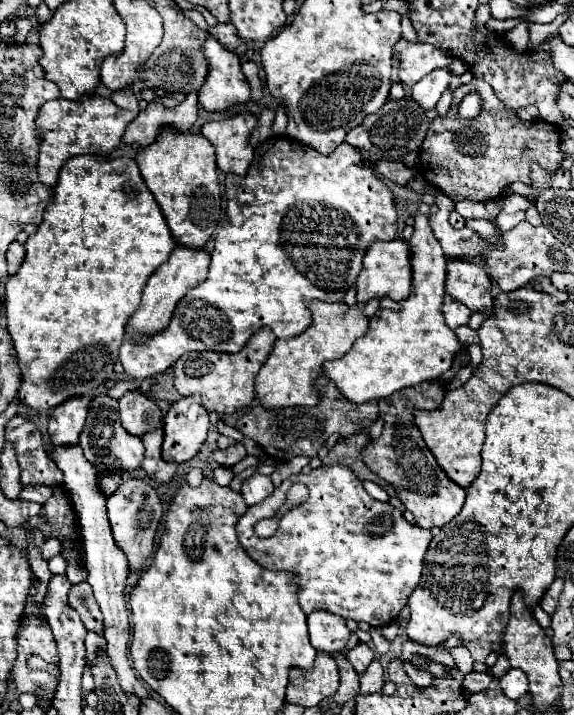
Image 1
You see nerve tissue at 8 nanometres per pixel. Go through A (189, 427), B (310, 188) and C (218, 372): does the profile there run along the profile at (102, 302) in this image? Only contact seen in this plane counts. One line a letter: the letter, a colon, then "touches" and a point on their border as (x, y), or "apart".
A: apart
B: touches (118, 350)
C: apart

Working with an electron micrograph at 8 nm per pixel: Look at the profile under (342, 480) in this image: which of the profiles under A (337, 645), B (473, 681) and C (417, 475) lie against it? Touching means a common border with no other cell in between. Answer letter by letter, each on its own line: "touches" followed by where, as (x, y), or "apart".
A: touches (328, 612)
B: apart
C: touches (423, 527)

